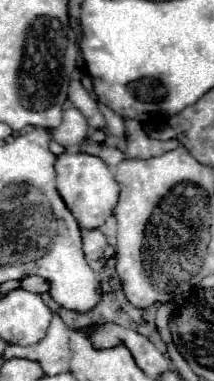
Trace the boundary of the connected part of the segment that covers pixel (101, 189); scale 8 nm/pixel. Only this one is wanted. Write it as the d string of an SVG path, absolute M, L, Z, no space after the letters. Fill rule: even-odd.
M65 152L57 158L55 164L57 170L57 192L65 200L67 208L75 216L81 228L101 228L105 220L113 214L113 208L117 206L119 200L119 184L115 182L109 166L91 154L71 154Z

